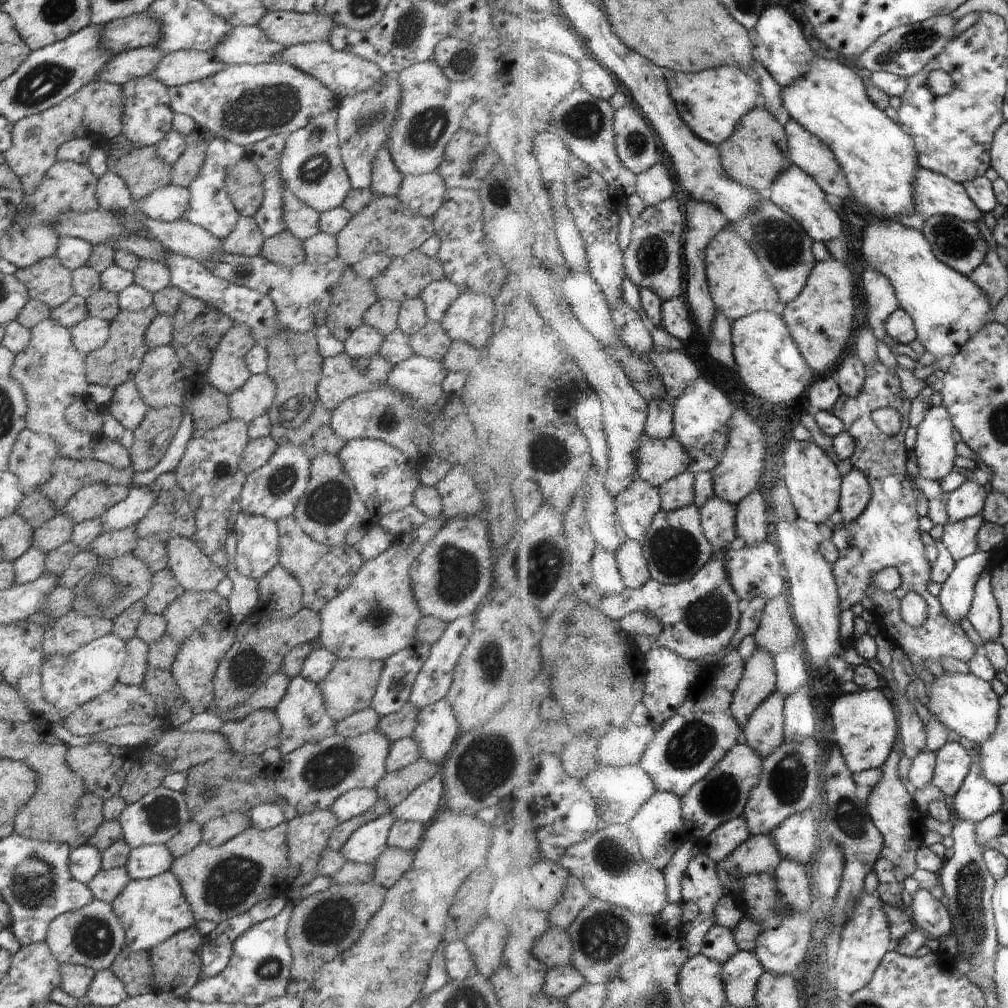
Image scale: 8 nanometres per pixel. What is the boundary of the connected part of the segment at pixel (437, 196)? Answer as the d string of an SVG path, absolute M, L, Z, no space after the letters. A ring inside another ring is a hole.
M436 170L420 175L403 175L396 197L414 214L431 218L444 202L446 190L447 186Z

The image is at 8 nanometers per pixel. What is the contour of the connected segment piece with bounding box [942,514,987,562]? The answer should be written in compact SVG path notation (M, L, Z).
M978 514L974 518L963 520L962 522L948 523L943 536L943 543L954 556L956 562L970 558L979 553L978 534L980 528L987 523L983 514Z

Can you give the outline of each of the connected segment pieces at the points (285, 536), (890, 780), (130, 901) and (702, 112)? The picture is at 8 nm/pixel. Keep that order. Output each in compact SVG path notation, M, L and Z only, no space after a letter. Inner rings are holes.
M292 515L280 518L275 523L279 530L279 564L300 583L302 606L318 612L329 600L336 598L352 584L364 560L352 546L329 547L313 541L311 536L304 534Z
M893 752L891 758L883 766L882 780L873 788L868 799L869 811L875 820L876 826L884 833L887 846L884 847L883 855L875 866L875 872L879 877L878 896L887 904L898 906L902 910L908 909L904 902L904 888L906 880L913 877L919 866L919 852L925 846L924 838L930 828L926 828L926 814L921 812L915 801L913 793L910 794L900 780L899 768L902 756L898 752Z
M170 871L148 879L131 879L109 905L126 932L124 946L131 952L151 951L170 936L195 924L190 904Z
M726 65L712 70L686 74L685 72L667 72L672 96L679 105L680 114L698 136L721 147L743 122L744 116L754 109L761 88L757 77L748 76L743 68Z

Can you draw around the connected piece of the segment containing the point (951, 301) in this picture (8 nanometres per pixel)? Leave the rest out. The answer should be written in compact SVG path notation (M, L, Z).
M899 220L879 221L866 227L864 231L862 252L867 266L883 272L884 276L888 276L892 284L895 284L900 306L910 312L916 321L919 339L928 348L928 352L931 352L936 359L941 359L943 356L956 356L974 336L979 335L983 328L993 321L995 308L992 306L991 296L988 296L988 293L984 292L971 276L958 272L940 260L922 229L906 227Z

